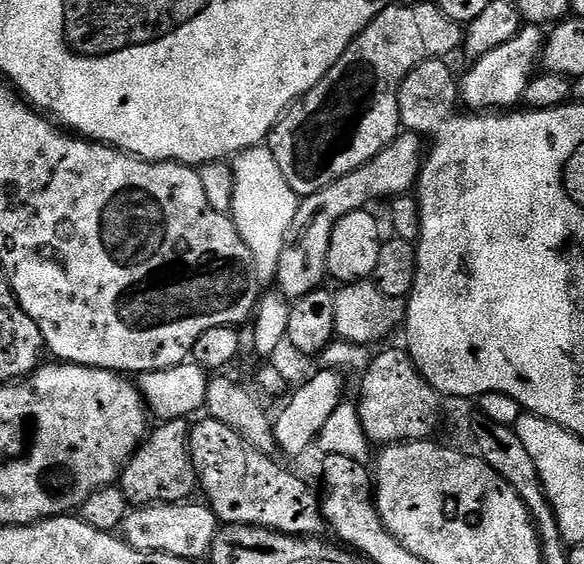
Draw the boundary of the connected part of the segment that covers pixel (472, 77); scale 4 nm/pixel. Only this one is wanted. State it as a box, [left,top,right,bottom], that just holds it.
[458,26,545,114]

